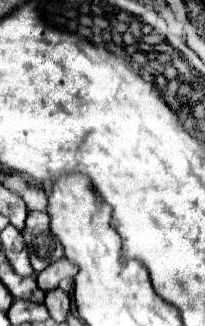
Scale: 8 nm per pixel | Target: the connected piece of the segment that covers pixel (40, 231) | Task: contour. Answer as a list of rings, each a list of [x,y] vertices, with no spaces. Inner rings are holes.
[[[28,212],[22,236],[26,240],[26,246],[30,252],[30,262],[32,262],[32,268],[36,274],[42,272],[48,264],[62,260],[64,248],[52,236],[46,212]]]

